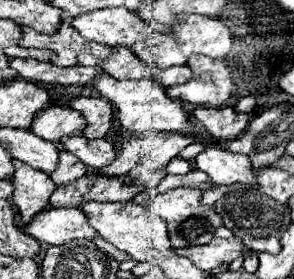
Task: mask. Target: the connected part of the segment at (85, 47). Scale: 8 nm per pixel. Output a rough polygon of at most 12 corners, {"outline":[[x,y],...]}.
{"outline":[[69,22],[55,34],[23,30],[25,46],[53,50],[57,66],[77,66],[89,52],[101,60],[111,46],[87,42]]}

